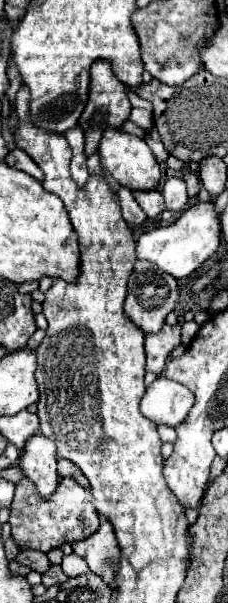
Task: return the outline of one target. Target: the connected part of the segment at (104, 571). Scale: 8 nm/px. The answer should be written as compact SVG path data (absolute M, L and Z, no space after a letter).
M101 520L97 532L93 532L87 540L73 542L73 552L85 558L89 568L99 574L109 586L115 584L113 578L119 568L119 544L109 520Z

